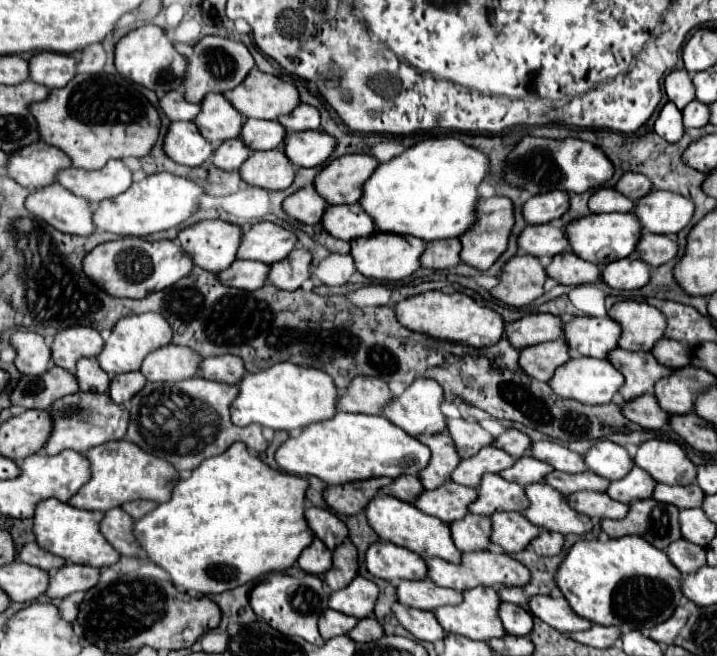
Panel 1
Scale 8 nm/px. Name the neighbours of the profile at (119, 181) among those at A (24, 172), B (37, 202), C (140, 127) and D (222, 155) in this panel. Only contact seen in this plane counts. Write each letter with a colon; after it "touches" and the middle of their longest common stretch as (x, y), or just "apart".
A: touches (62, 171)
B: touches (74, 193)
C: touches (91, 169)
D: apart

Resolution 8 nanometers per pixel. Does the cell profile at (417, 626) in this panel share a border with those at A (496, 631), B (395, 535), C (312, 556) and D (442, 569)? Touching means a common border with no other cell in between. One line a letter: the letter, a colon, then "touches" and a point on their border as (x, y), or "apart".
A: touches (439, 623)
B: apart
C: apart
D: apart

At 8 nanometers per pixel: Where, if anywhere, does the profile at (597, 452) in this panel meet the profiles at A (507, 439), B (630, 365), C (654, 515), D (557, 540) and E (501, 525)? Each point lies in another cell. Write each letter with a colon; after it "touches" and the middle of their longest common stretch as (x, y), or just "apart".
A: apart
B: apart
C: apart
D: apart
E: apart

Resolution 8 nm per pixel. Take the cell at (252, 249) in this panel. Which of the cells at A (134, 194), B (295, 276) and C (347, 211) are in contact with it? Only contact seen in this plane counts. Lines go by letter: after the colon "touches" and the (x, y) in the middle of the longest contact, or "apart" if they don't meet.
A: apart
B: touches (284, 257)
C: apart

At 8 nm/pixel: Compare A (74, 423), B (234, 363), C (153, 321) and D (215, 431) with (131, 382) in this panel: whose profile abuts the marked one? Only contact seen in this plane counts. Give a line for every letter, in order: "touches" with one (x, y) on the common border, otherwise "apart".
A: touches (115, 401)
B: apart
C: touches (124, 373)
D: touches (136, 393)

